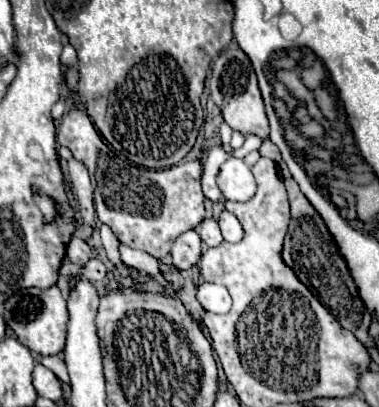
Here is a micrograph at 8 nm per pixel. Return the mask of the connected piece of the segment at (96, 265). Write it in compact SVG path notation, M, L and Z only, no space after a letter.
M91 259L81 269L81 276L87 277L89 281L101 281L105 277L105 273L107 273L107 269L105 269L105 265L99 259Z

